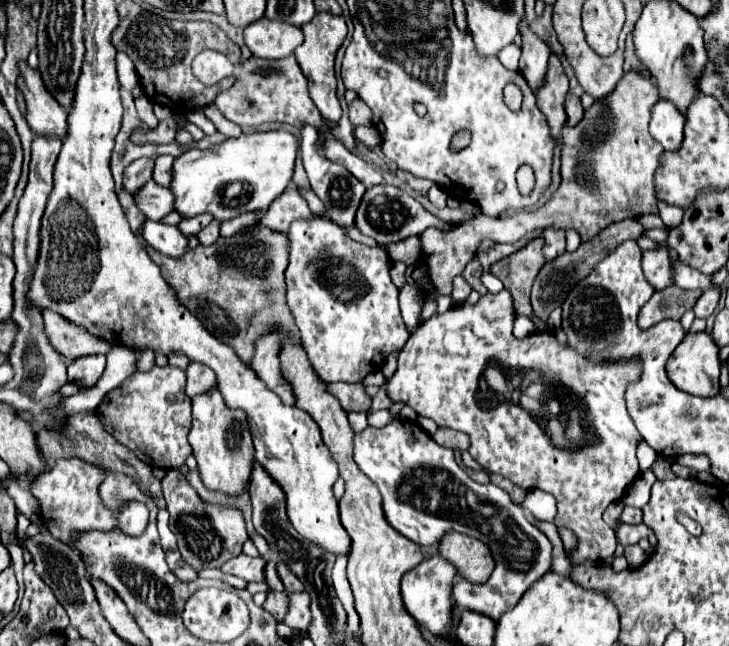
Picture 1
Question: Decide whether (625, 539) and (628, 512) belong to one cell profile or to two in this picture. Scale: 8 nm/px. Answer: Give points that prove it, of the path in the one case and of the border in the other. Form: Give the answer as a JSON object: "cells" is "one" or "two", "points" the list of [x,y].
{"cells":"two","points":[[618,524],[638,525],[642,522]]}

